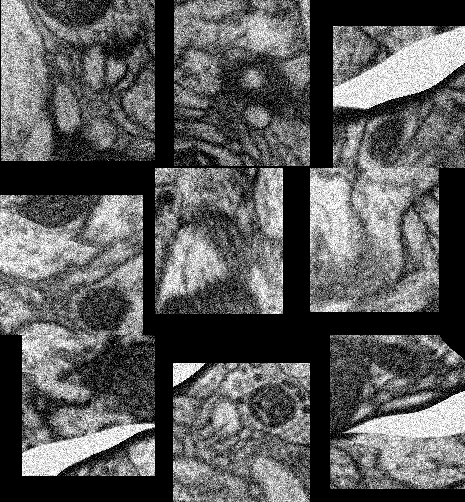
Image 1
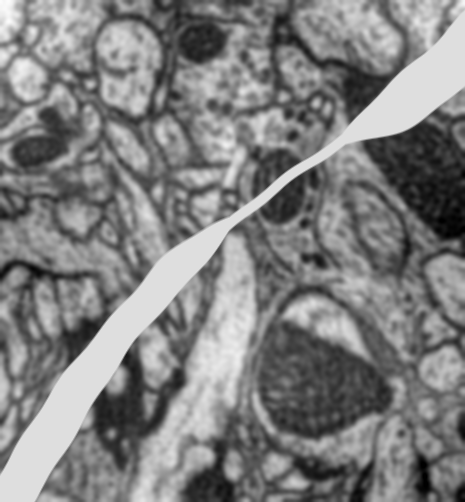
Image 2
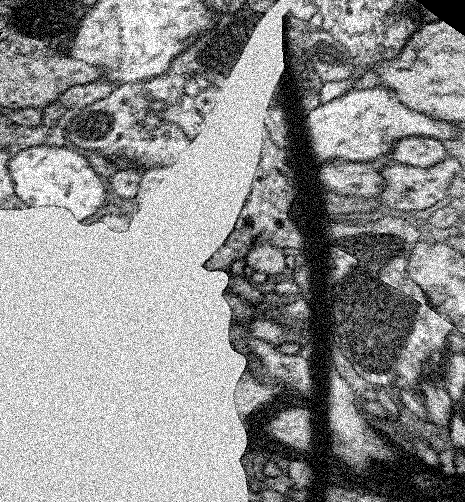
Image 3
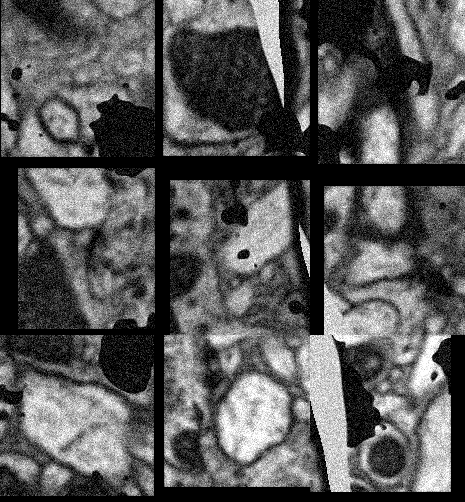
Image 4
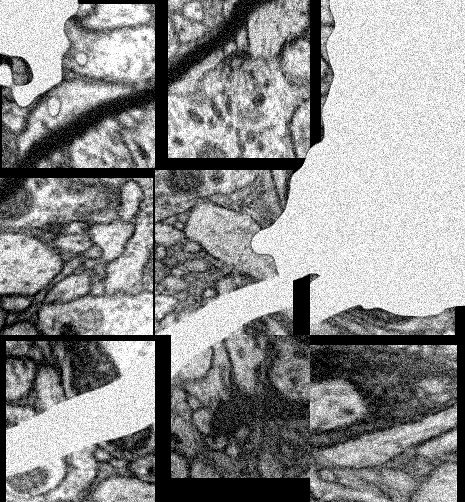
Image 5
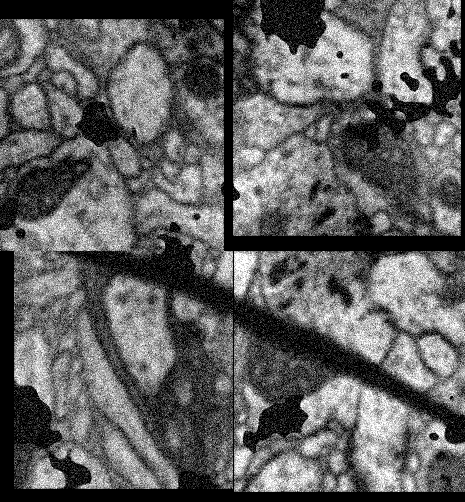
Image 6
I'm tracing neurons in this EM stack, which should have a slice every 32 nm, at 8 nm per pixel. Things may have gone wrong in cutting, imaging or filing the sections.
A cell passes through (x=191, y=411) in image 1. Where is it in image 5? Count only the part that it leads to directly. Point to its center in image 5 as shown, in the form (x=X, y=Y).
(x=73, y=243)

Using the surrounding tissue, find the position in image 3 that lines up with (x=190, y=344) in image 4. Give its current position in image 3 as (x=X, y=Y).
(x=158, y=154)

